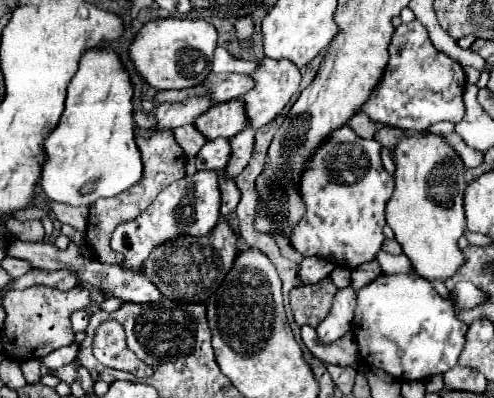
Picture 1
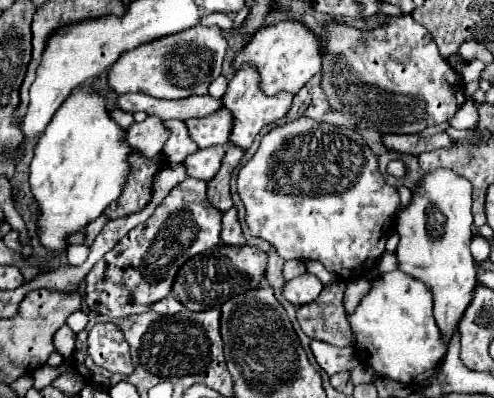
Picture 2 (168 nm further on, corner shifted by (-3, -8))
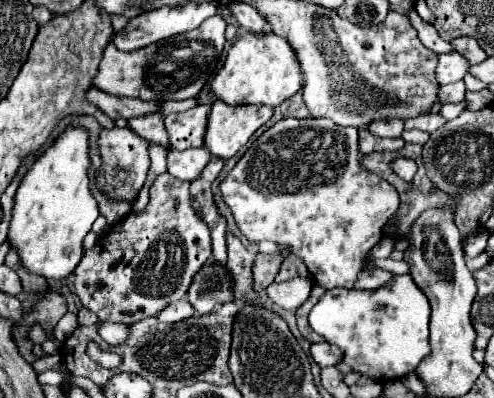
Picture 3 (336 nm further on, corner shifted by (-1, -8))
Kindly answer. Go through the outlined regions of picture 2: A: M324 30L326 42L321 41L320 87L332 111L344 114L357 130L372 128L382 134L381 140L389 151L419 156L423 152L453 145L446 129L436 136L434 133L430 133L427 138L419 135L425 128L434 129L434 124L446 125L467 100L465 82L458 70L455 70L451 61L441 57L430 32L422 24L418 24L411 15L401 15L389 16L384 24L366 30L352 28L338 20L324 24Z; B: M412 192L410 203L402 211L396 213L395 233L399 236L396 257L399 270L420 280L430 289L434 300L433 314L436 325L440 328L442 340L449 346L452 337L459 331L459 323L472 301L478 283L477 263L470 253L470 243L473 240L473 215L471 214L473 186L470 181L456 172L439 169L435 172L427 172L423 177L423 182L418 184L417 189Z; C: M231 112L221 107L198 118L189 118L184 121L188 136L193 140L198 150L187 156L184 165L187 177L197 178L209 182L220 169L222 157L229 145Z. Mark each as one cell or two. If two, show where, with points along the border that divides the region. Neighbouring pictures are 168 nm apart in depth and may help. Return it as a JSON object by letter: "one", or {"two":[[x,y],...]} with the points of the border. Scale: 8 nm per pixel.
{"A":{"two":[[418,133],[384,133],[382,135]]},"B":"one","C":{"two":[[225,147],[210,146],[198,149]]}}

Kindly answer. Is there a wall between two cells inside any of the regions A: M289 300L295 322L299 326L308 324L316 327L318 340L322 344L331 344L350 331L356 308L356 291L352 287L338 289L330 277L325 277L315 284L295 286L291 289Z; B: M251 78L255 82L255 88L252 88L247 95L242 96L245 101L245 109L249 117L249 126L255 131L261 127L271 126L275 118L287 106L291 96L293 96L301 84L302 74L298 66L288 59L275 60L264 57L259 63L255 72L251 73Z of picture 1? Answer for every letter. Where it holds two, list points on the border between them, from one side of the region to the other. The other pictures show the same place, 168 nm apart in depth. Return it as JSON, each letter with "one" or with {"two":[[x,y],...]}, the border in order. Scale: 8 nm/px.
{"A":{"two":[[338,289],[333,296],[330,310],[316,327]]},"B":"one"}

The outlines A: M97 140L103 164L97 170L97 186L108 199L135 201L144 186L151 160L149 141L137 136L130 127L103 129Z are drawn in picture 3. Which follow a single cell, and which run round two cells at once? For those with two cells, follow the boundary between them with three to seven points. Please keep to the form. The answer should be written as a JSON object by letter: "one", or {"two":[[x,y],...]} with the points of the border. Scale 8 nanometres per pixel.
{"A":"one"}

